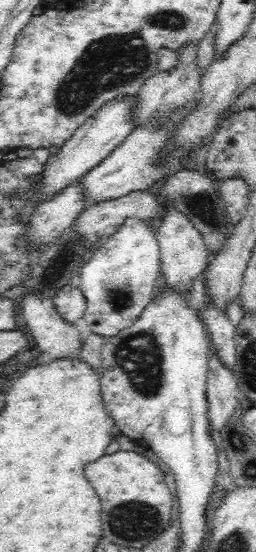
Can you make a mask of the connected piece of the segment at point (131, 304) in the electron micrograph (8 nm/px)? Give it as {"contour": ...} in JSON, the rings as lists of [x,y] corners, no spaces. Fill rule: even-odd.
{"contour":[[[127,218],[80,268],[79,289],[85,297],[83,318],[93,333],[105,338],[131,326],[153,300],[153,286],[160,267],[160,246],[145,220]]]}

